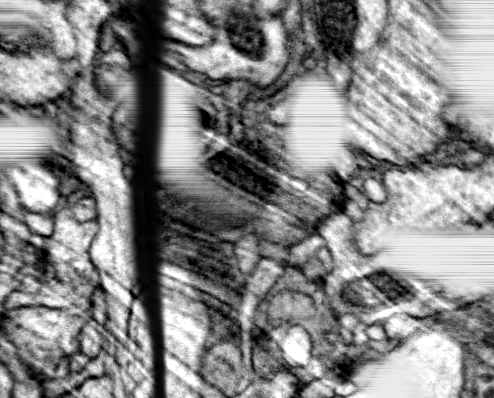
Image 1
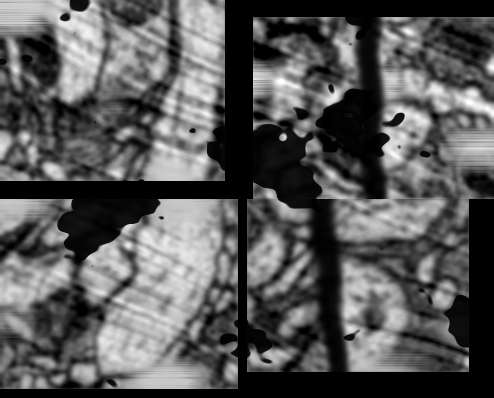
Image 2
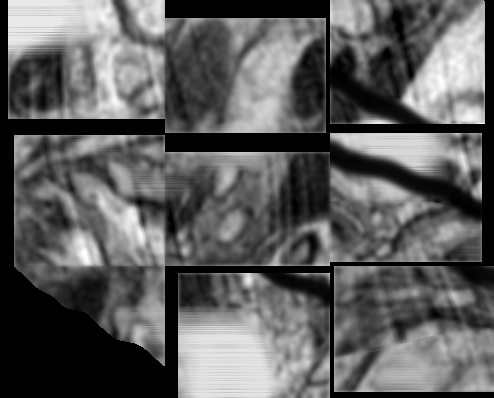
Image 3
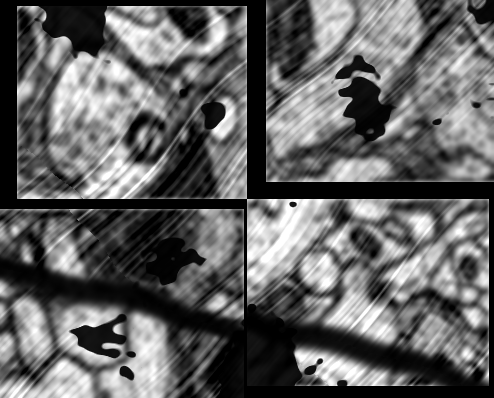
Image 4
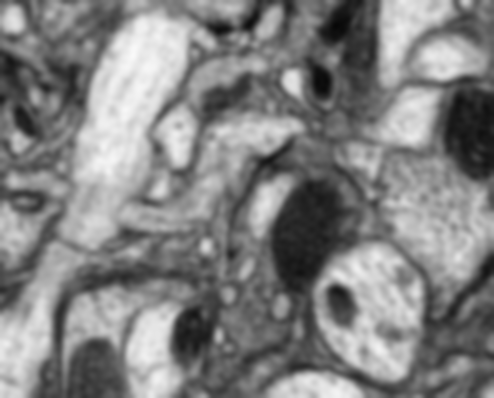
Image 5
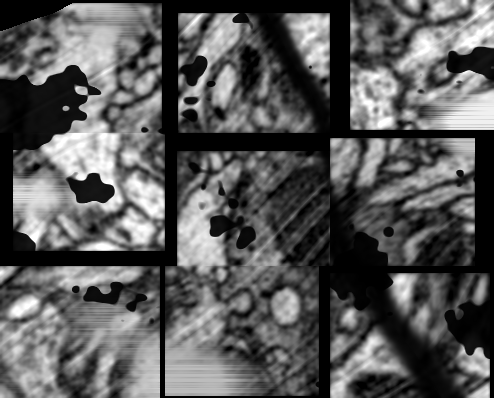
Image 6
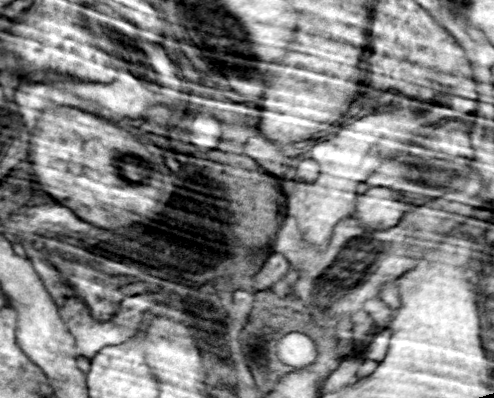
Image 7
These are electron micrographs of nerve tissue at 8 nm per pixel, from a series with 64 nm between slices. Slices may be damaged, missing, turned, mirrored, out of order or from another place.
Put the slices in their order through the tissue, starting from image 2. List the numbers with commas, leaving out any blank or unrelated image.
2, 5, 3, 6, 4, 7, 1

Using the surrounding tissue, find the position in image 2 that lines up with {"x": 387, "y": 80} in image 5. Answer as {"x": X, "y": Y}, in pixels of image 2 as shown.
{"x": 397, "y": 178}

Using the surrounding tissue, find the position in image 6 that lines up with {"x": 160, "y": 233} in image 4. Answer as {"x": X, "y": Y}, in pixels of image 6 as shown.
{"x": 309, "y": 212}

